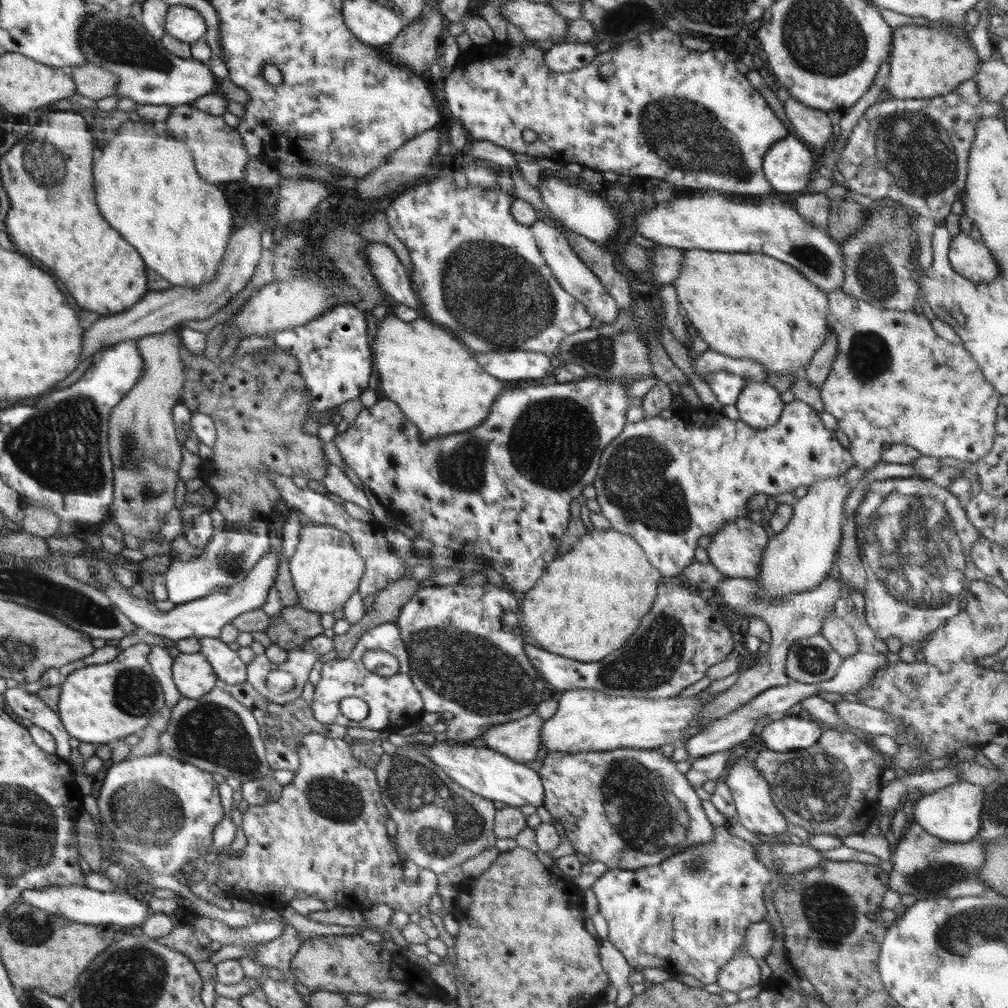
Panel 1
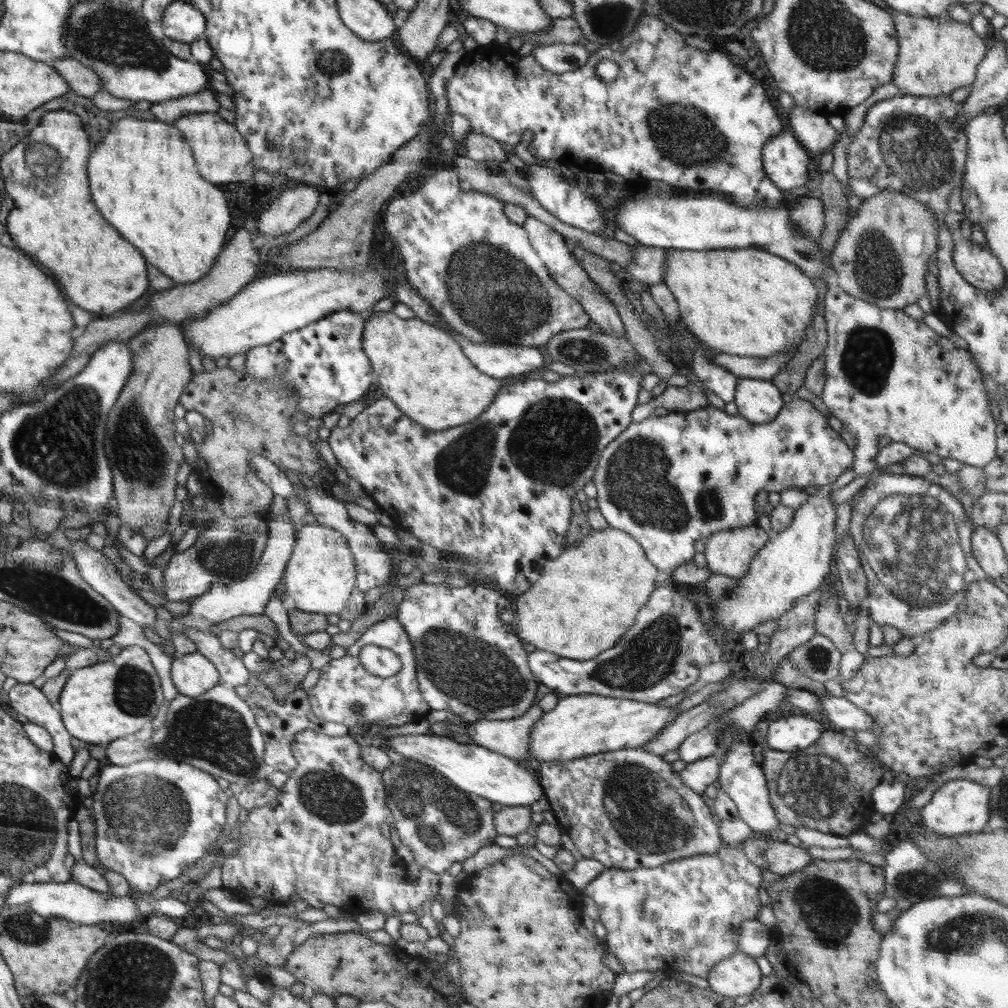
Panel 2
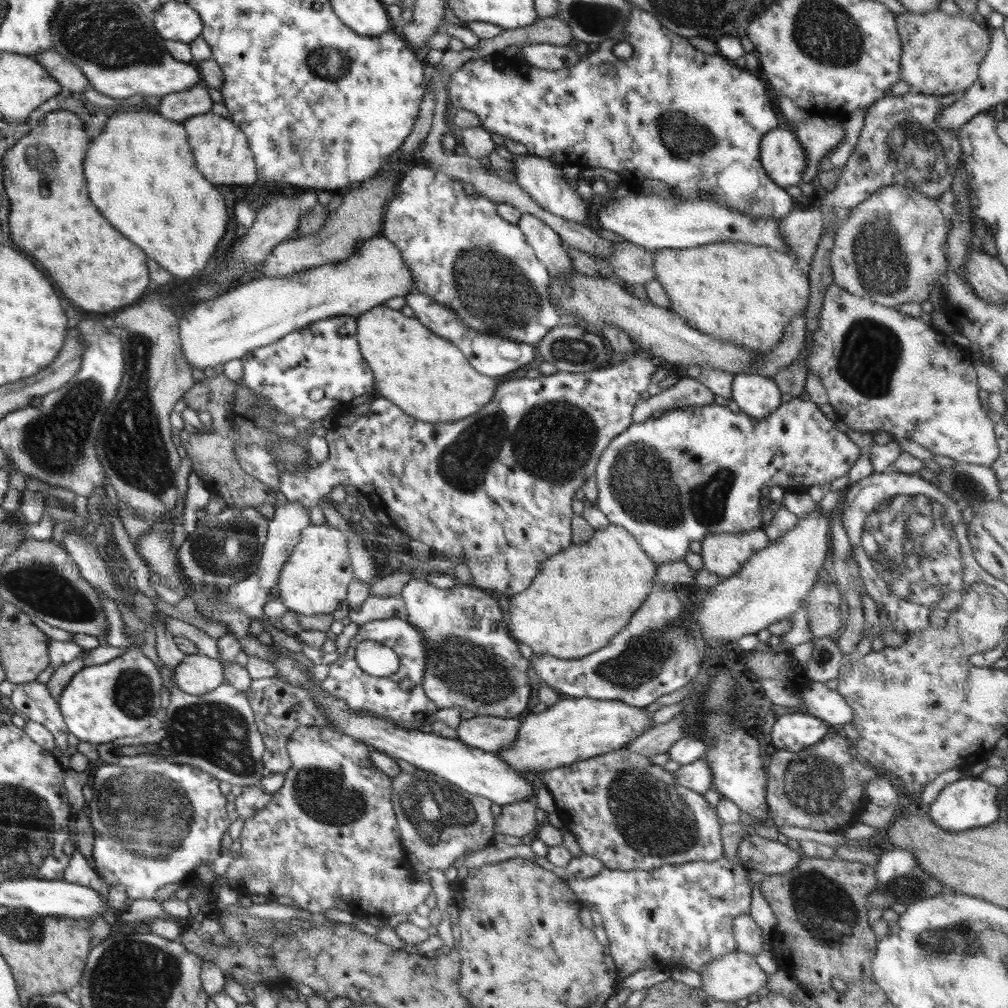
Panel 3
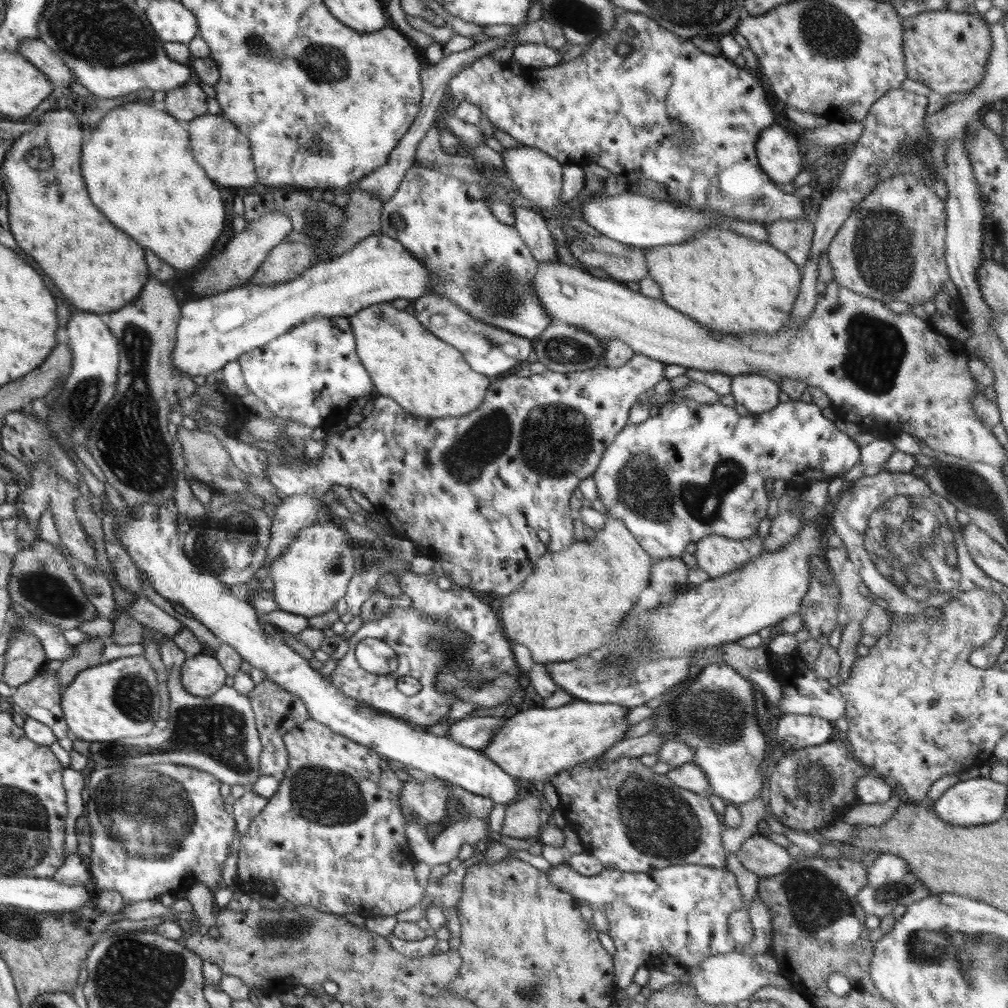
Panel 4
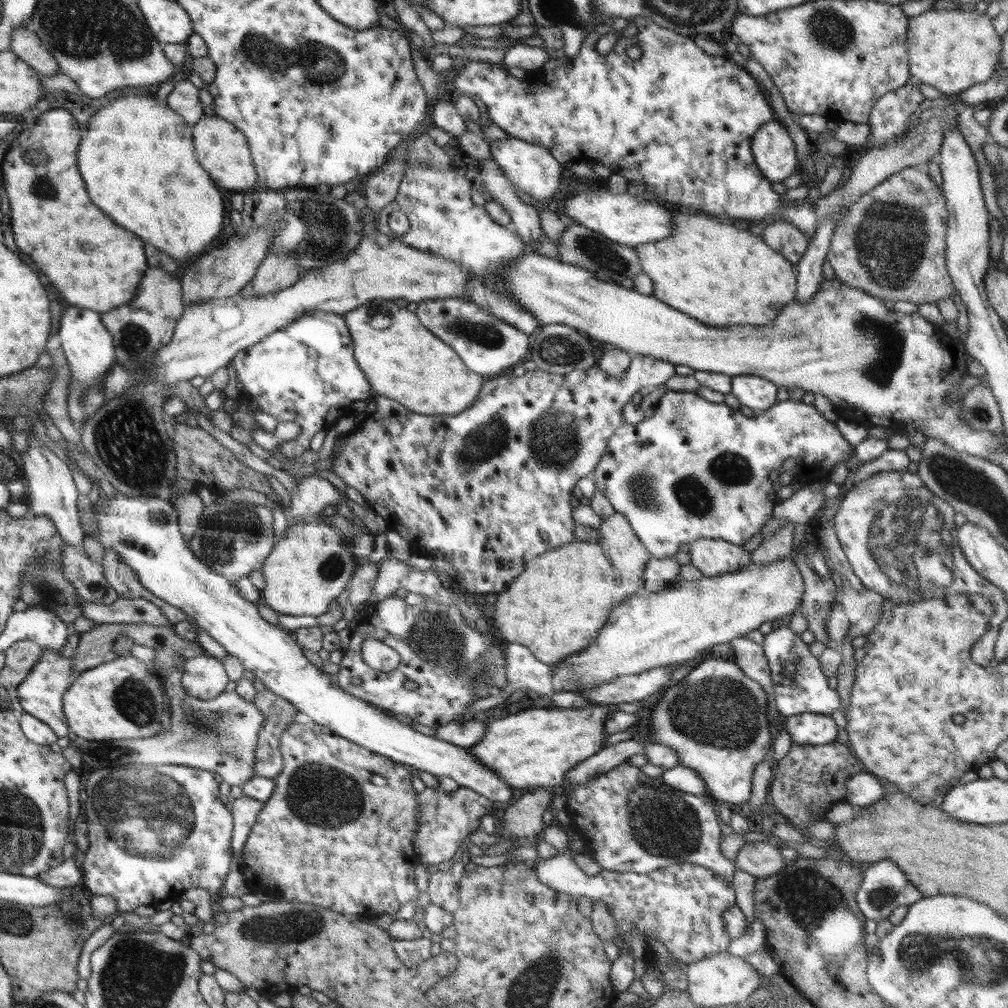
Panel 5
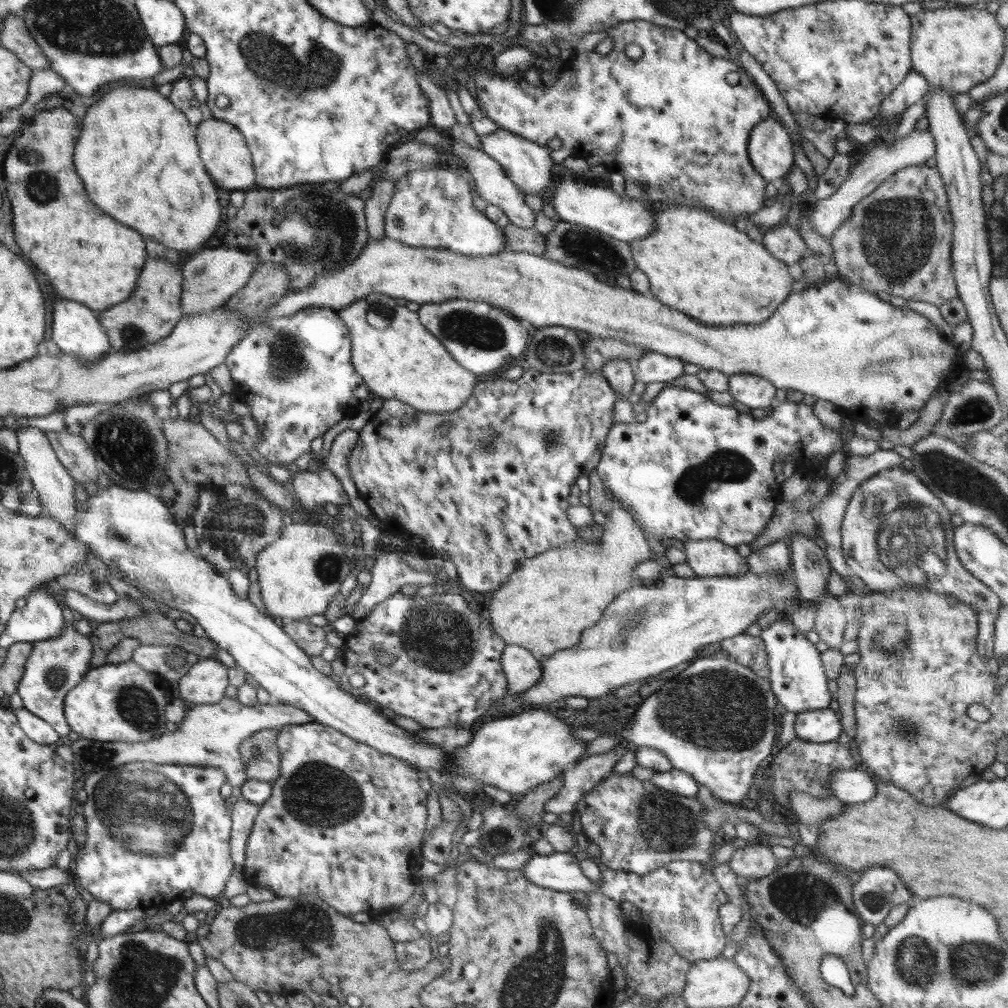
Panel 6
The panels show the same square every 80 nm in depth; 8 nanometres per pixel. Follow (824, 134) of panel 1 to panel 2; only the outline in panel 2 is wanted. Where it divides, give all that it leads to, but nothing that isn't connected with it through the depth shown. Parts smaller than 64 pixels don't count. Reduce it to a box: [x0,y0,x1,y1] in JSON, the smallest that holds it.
[787,104,840,156]

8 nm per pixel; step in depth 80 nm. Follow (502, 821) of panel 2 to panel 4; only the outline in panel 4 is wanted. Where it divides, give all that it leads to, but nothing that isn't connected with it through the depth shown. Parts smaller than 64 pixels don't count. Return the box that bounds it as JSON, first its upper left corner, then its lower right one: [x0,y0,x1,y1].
[501,794,542,839]

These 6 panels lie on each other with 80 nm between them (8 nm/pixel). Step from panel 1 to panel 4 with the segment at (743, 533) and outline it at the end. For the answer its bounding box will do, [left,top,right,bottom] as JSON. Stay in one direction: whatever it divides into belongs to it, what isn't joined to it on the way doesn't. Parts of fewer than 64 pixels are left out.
[693,534,763,579]

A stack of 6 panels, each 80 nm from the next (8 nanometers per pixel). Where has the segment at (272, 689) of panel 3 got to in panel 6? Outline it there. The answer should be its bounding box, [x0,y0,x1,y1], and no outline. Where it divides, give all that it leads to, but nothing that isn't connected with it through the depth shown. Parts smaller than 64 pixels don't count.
[239,728,280,782]

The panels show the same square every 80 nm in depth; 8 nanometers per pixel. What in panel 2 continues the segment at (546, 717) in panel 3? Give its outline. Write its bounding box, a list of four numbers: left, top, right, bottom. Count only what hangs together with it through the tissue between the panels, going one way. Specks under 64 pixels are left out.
[527,694,679,762]

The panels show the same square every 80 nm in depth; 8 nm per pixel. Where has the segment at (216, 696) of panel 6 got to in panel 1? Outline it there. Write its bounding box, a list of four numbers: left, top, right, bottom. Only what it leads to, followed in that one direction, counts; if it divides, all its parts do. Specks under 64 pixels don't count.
[172,653,217,699]

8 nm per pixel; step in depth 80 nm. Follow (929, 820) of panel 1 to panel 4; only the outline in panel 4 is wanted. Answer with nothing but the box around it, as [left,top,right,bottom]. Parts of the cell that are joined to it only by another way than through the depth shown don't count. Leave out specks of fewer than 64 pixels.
[929,777,1006,826]

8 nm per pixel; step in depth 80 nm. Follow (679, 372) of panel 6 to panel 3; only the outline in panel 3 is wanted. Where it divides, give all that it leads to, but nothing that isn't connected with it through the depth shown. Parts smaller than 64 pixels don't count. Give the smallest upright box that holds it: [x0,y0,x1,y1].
[279,355,658,596]

